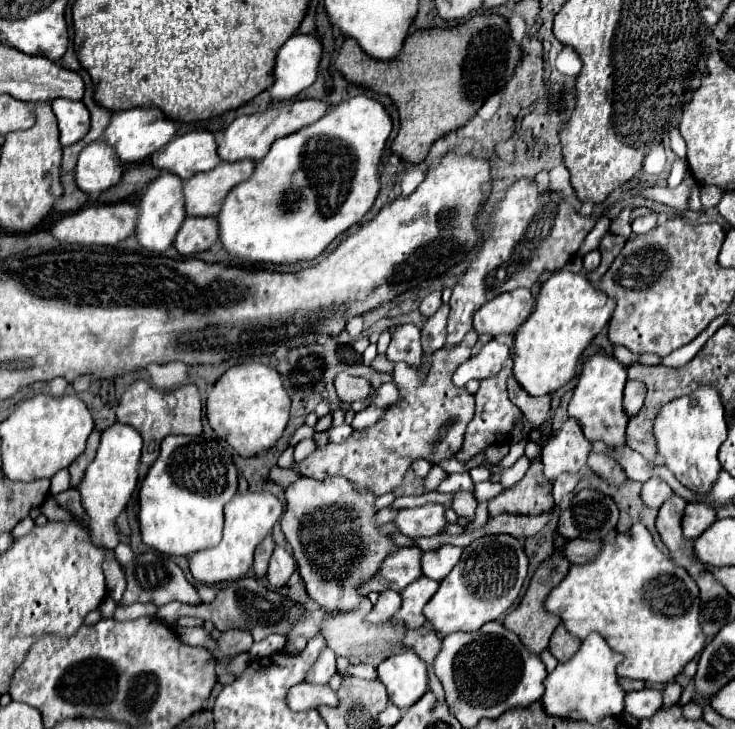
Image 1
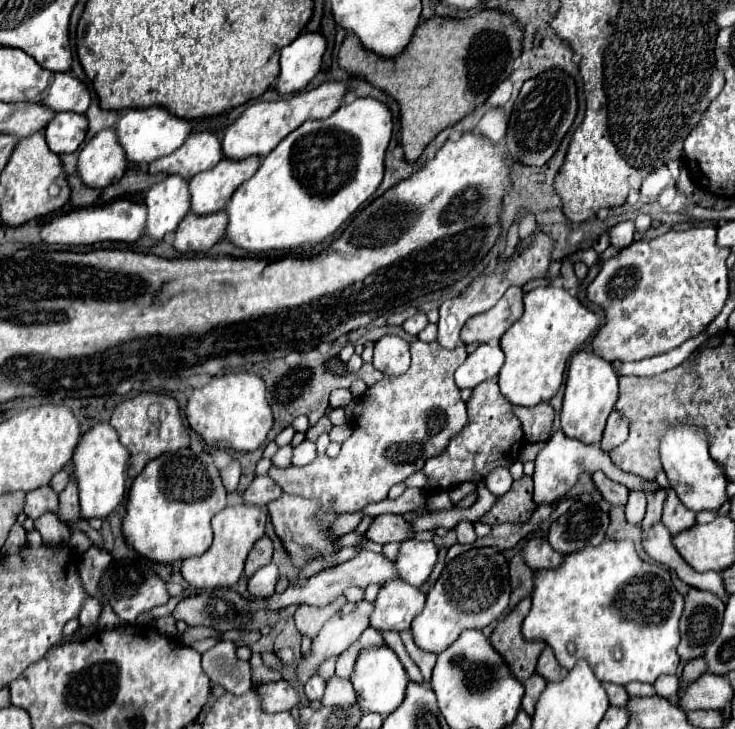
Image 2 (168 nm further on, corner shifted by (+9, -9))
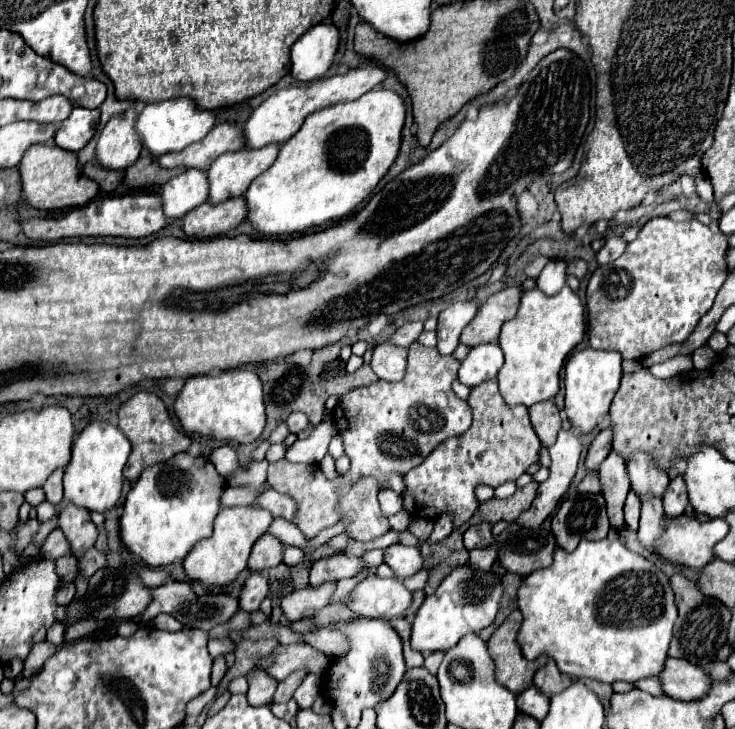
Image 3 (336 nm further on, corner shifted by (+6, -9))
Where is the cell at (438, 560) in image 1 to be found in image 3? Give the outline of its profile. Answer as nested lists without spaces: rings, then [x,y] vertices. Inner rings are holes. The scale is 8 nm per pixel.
[[[402,544],[388,546],[384,550],[384,562],[396,572],[398,578],[408,578],[408,576],[416,574],[424,564],[424,560],[416,548],[402,546]]]

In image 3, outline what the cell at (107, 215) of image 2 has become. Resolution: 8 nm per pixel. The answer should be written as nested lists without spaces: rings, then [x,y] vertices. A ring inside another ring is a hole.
[[[126,194],[126,196],[100,196],[66,214],[64,218],[32,218],[20,222],[24,234],[32,240],[62,240],[72,236],[124,236],[142,238],[156,234],[160,228],[168,226],[172,220],[164,216],[158,194]]]

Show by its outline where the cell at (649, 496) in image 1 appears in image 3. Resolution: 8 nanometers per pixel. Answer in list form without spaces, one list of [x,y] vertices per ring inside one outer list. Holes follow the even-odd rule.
[[[628,494],[626,504],[624,504],[624,518],[626,518],[626,526],[630,530],[638,530],[638,518],[640,518],[640,500],[636,498],[636,494]]]

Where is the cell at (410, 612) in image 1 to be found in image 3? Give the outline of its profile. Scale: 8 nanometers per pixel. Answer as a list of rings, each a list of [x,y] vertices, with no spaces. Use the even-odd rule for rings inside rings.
[[[368,574],[350,592],[348,608],[368,618],[402,618],[410,602],[412,592],[404,588],[400,578],[386,580]]]

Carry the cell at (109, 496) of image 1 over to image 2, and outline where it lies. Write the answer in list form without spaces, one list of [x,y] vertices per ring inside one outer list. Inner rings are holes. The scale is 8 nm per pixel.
[[[97,424],[89,432],[83,434],[79,446],[73,454],[73,476],[79,486],[79,502],[81,516],[89,518],[107,518],[125,496],[125,478],[127,478],[127,462],[129,450],[119,442],[117,430],[109,424]]]

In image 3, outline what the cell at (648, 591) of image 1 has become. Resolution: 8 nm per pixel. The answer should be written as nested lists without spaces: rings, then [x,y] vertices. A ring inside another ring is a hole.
[[[580,540],[578,548],[574,552],[564,552],[564,550],[554,550],[554,562],[548,566],[548,568],[542,568],[542,570],[534,570],[532,574],[528,574],[520,588],[518,588],[518,608],[522,612],[522,626],[518,630],[518,646],[522,650],[522,654],[528,658],[528,660],[534,660],[538,658],[540,654],[546,654],[550,658],[556,660],[558,668],[568,674],[570,678],[578,678],[578,676],[584,676],[584,678],[592,678],[592,680],[598,680],[598,682],[616,682],[616,680],[622,680],[622,682],[636,682],[636,680],[642,680],[642,678],[648,678],[648,676],[658,676],[660,670],[664,668],[664,662],[668,658],[668,646],[670,646],[670,638],[672,638],[672,626],[674,626],[674,620],[678,616],[678,610],[676,610],[676,604],[674,604],[674,592],[668,584],[668,578],[662,570],[658,570],[652,562],[648,562],[646,558],[630,552],[620,540],[598,540],[598,542],[590,542],[590,540]]]

